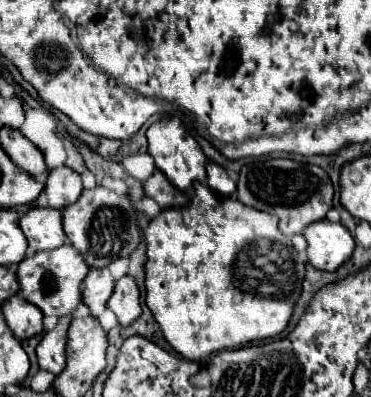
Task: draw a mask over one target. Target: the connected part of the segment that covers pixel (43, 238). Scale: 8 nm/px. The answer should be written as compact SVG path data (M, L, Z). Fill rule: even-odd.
M34 207L22 219L20 227L28 239L32 253L58 249L66 243L62 231L62 215L50 207Z

